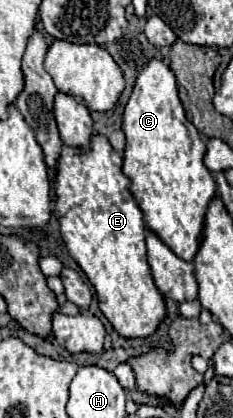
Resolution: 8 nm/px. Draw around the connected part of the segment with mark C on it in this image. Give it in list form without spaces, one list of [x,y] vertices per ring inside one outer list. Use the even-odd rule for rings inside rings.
[[[153,59],[139,73],[125,105],[123,131],[127,137],[123,173],[131,181],[129,191],[143,211],[145,225],[177,257],[191,261],[199,247],[205,209],[217,193],[217,183],[203,165],[205,141],[189,125],[177,95],[175,75],[163,61]]]

